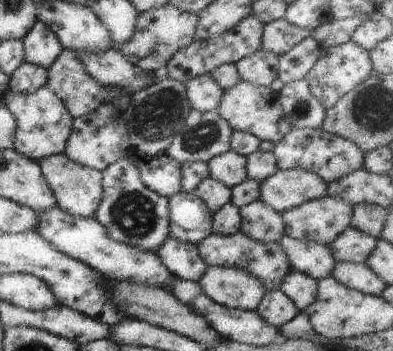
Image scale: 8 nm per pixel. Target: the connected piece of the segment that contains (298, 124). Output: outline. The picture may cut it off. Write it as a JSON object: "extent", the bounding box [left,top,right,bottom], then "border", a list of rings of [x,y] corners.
{"extent":[278,79,326,129],"border":[[[304,79],[284,85],[278,94],[279,104],[292,129],[319,129],[326,109],[312,95]]]}

